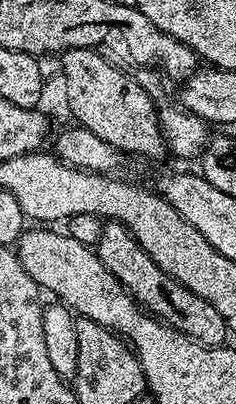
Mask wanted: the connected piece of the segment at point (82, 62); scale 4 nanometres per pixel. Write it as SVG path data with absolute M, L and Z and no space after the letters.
M93 48L67 50L60 58L61 74L65 77L65 102L73 113L72 121L76 125L95 132L99 140L111 144L122 155L134 154L137 158L166 156L166 140L160 126L158 103L153 103L152 96L131 75L124 74L120 65Z

